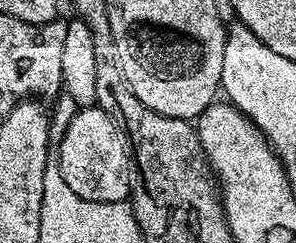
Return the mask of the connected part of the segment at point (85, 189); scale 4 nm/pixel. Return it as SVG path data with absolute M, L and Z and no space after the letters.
M99 106L82 108L74 113L76 116L68 122L67 133L59 144L59 153L57 153L59 169L65 182L69 182L69 186L72 187L73 194L93 202L124 202L133 191L133 185L131 185L133 152L129 147L127 133L117 123L116 117L110 111L102 112L101 108Z

